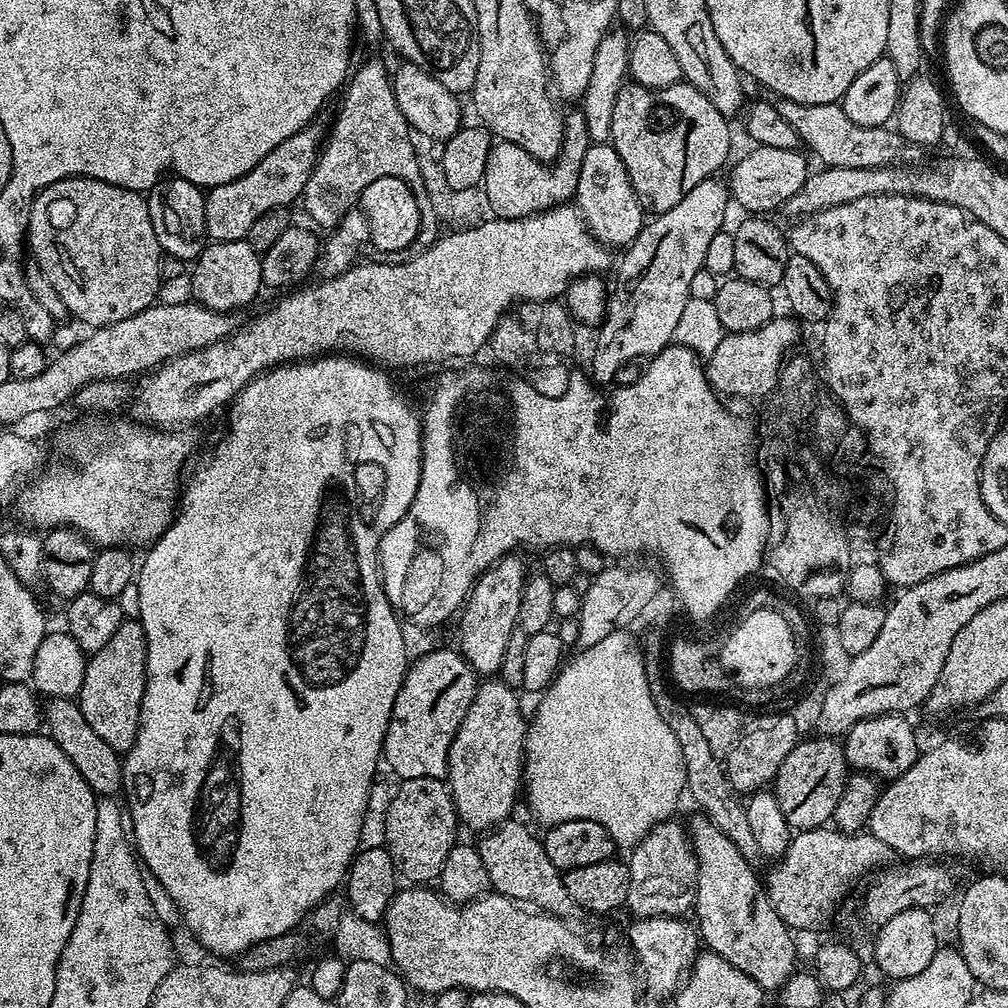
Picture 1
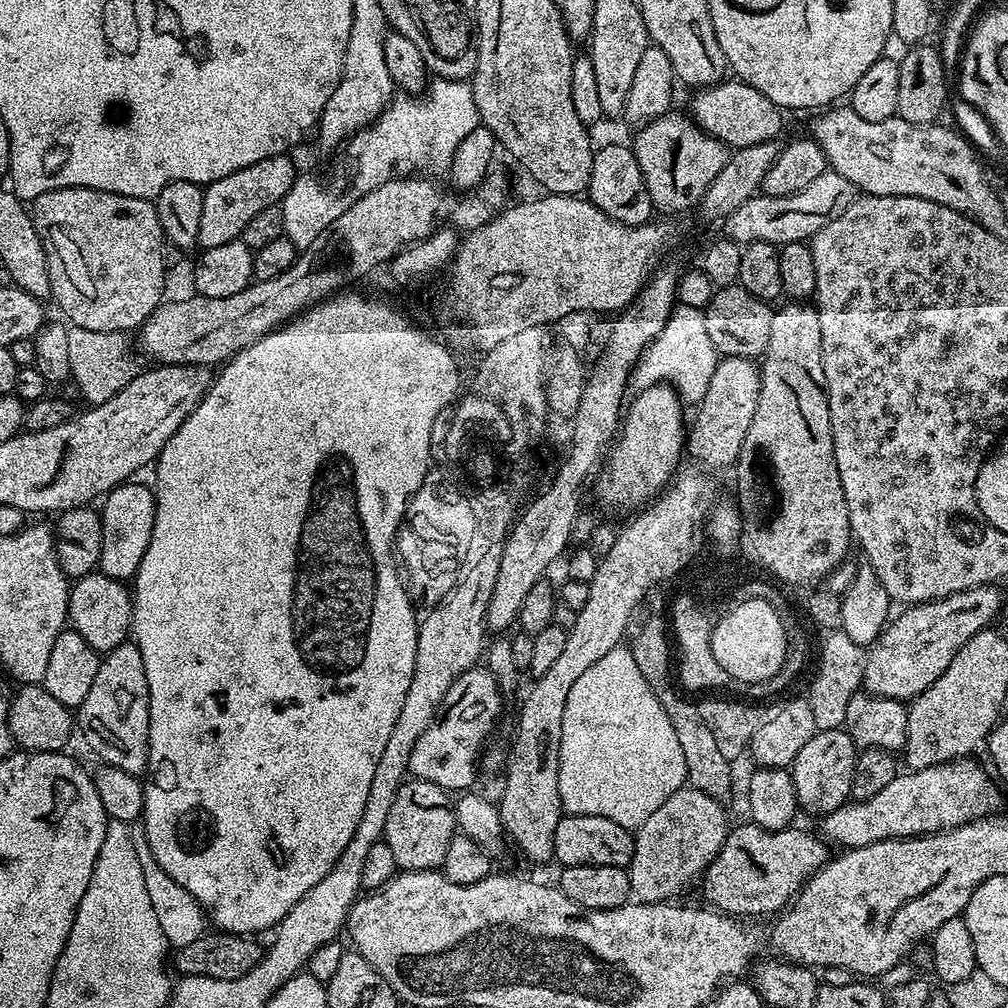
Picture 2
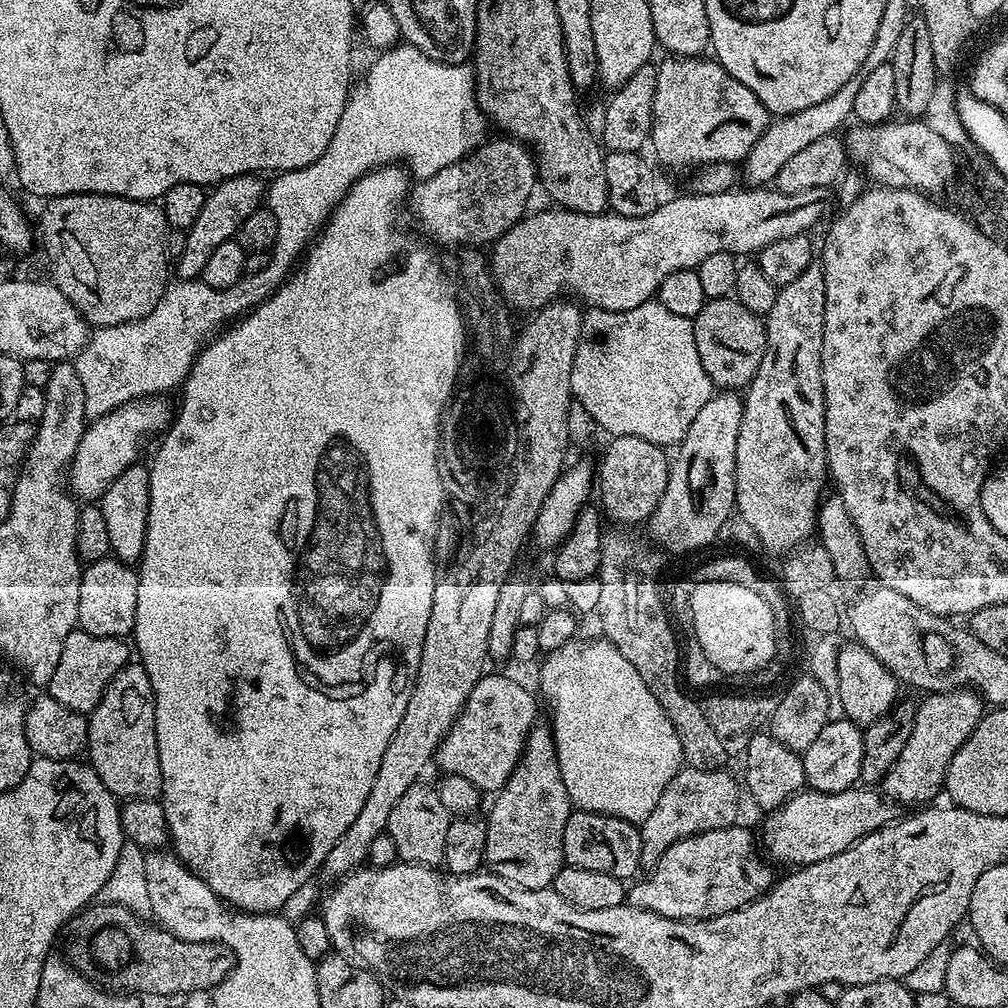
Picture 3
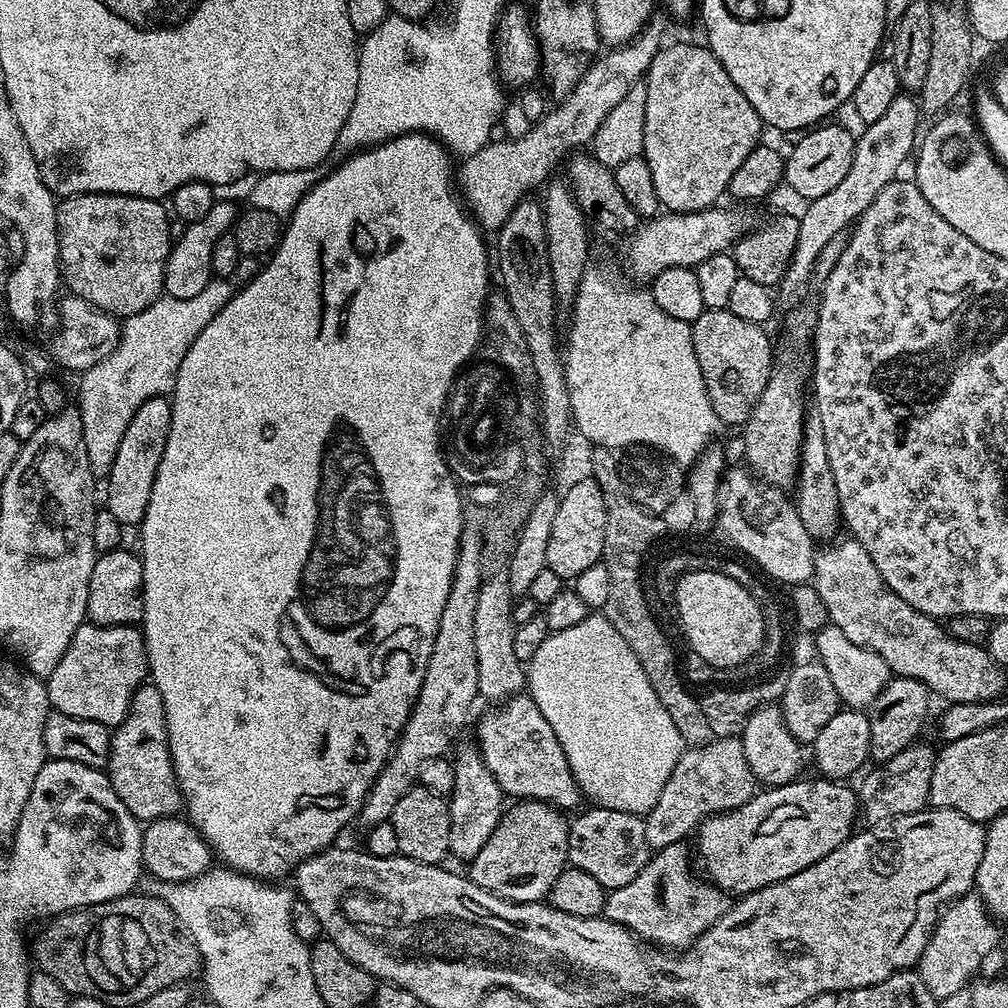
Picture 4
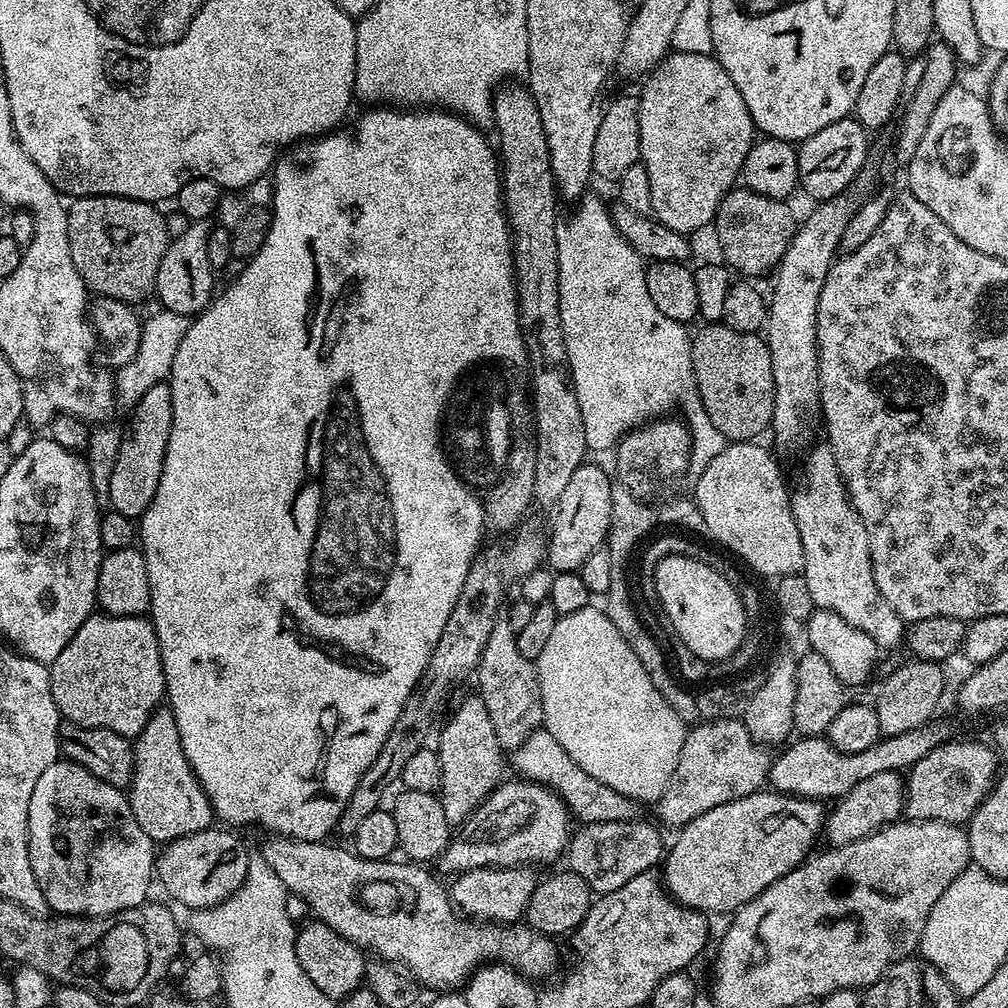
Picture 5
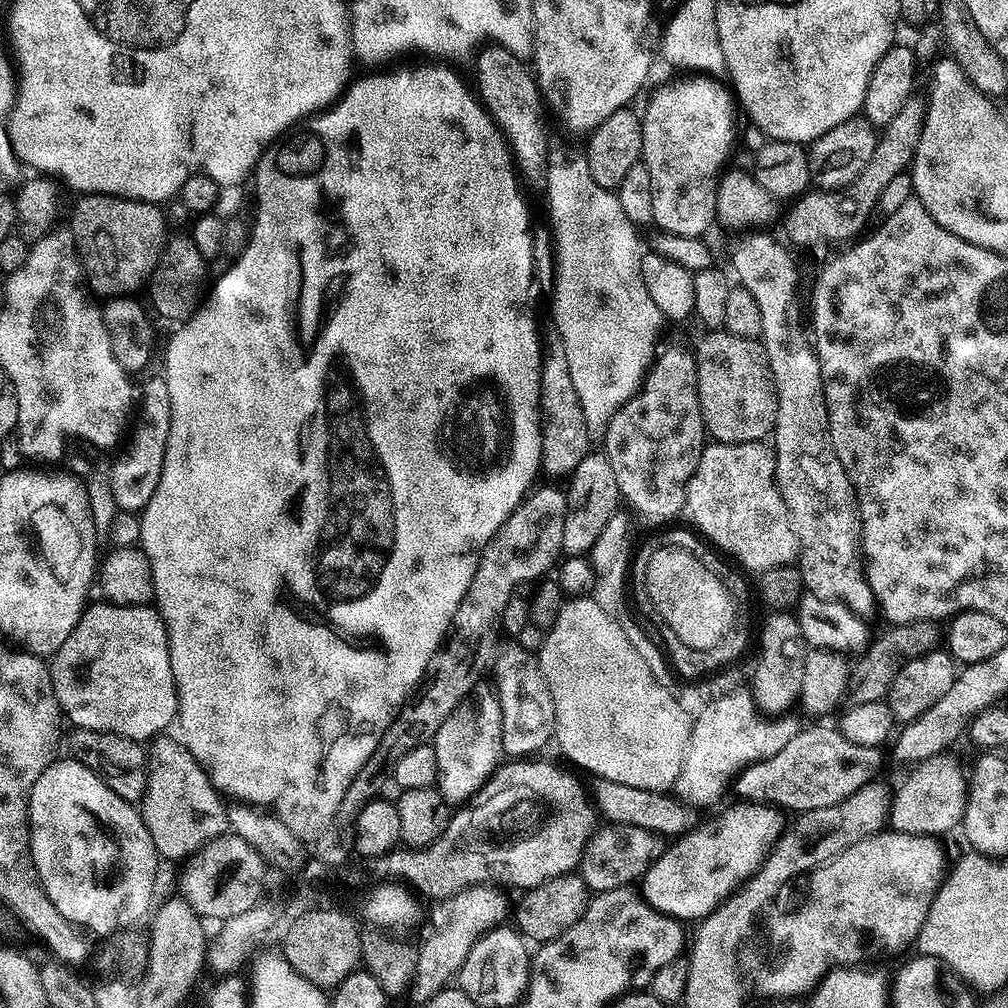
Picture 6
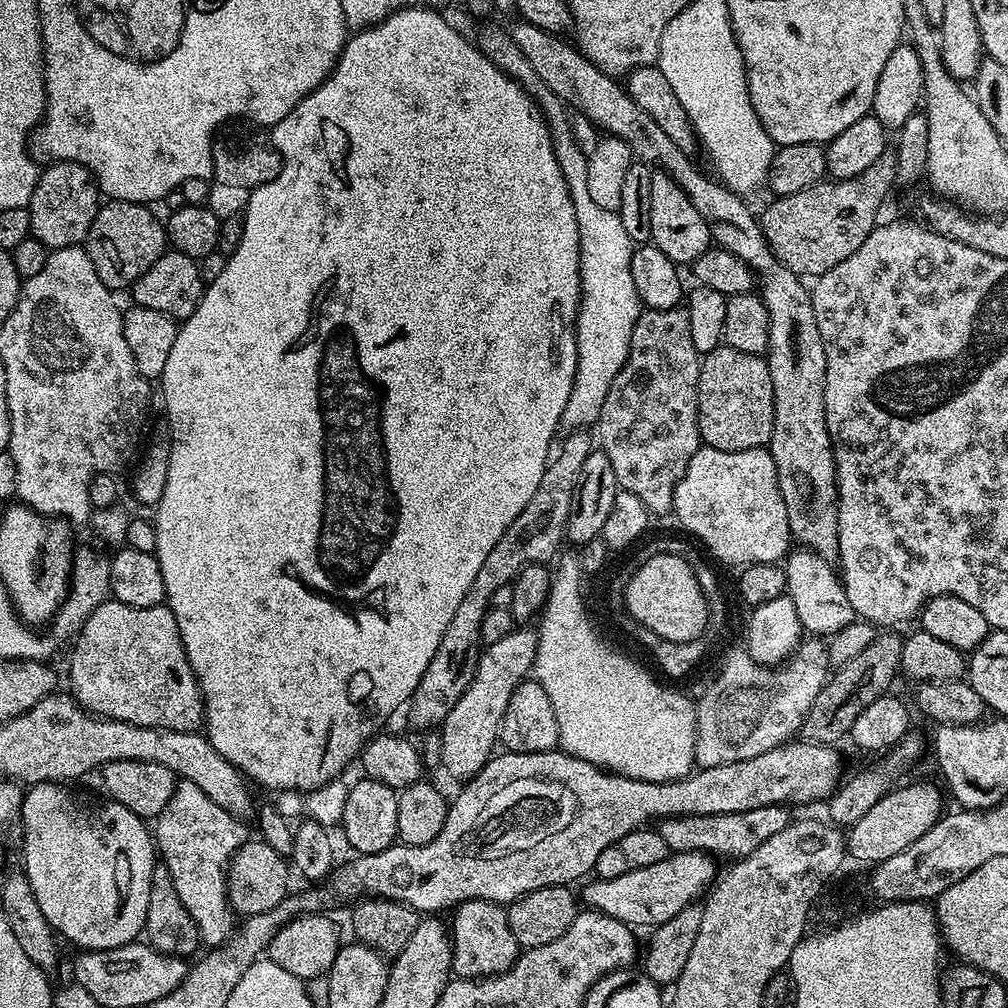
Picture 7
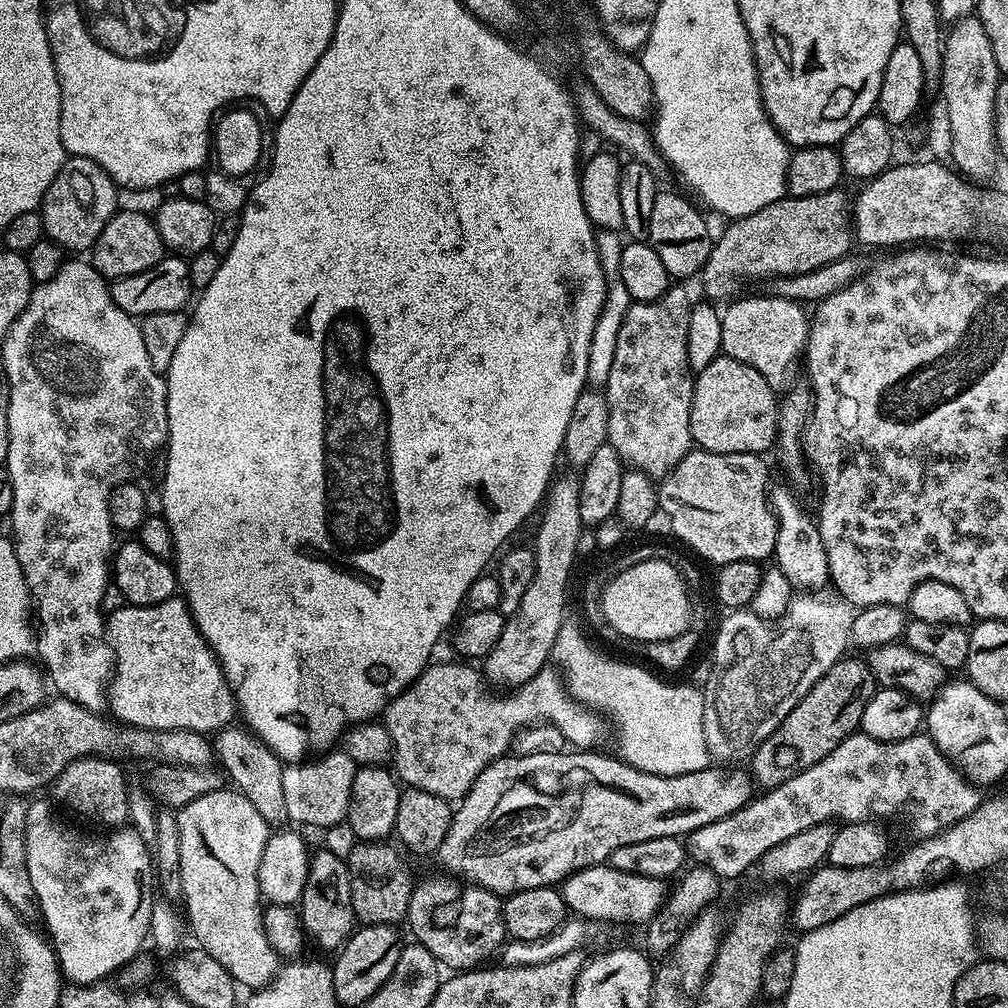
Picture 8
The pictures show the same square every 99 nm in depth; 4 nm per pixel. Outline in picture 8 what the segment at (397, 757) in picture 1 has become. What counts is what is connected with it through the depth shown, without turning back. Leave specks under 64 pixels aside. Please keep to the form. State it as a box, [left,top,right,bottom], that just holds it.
[687,731,982,882]

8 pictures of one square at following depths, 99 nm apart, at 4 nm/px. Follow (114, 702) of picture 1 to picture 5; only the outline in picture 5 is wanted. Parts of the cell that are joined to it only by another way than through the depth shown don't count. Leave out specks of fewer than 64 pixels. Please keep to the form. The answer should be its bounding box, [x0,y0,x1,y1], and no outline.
[126,706,213,846]

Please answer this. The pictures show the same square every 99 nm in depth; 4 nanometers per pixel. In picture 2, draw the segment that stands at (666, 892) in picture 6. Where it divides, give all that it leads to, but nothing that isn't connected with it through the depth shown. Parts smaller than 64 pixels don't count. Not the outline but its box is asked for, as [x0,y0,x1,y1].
[819,758,1000,850]

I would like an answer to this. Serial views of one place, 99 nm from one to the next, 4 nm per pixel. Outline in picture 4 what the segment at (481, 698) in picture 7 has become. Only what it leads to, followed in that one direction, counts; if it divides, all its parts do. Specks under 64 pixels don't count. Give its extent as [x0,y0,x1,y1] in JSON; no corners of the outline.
[447,743,506,862]

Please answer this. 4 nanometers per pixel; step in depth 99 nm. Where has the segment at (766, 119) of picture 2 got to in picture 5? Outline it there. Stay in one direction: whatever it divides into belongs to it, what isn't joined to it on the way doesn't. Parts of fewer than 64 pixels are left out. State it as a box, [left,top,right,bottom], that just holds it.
[638,51,754,234]

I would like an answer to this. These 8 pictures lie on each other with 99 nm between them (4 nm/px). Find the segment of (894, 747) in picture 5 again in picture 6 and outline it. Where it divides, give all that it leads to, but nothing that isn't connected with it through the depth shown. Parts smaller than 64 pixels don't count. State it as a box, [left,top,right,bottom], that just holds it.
[734,727,880,814]

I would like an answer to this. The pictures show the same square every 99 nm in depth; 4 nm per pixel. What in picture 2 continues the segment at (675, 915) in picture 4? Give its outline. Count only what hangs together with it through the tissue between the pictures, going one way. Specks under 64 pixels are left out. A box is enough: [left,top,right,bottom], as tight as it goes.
[702,822,830,918]

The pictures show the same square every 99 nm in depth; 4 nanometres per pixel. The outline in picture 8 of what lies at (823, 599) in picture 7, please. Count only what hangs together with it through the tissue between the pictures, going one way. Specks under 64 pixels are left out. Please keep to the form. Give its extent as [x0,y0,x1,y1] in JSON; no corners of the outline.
[770,487,829,590]

